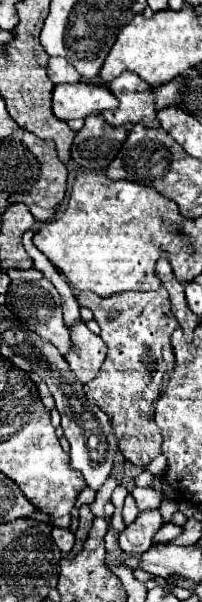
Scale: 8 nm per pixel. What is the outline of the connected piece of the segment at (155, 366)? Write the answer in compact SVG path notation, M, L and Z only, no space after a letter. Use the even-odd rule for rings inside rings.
M166 288L156 292L122 292L110 298L102 298L94 292L82 292L78 296L80 306L88 306L96 314L100 324L100 338L108 346L106 360L94 380L84 384L86 398L92 400L102 412L108 414L118 438L118 450L128 462L144 468L152 458L160 454L162 434L154 422L154 404L166 390L170 370L174 368L174 350L170 344L172 332L178 322L170 310ZM116 310L116 318L110 320L110 312Z

